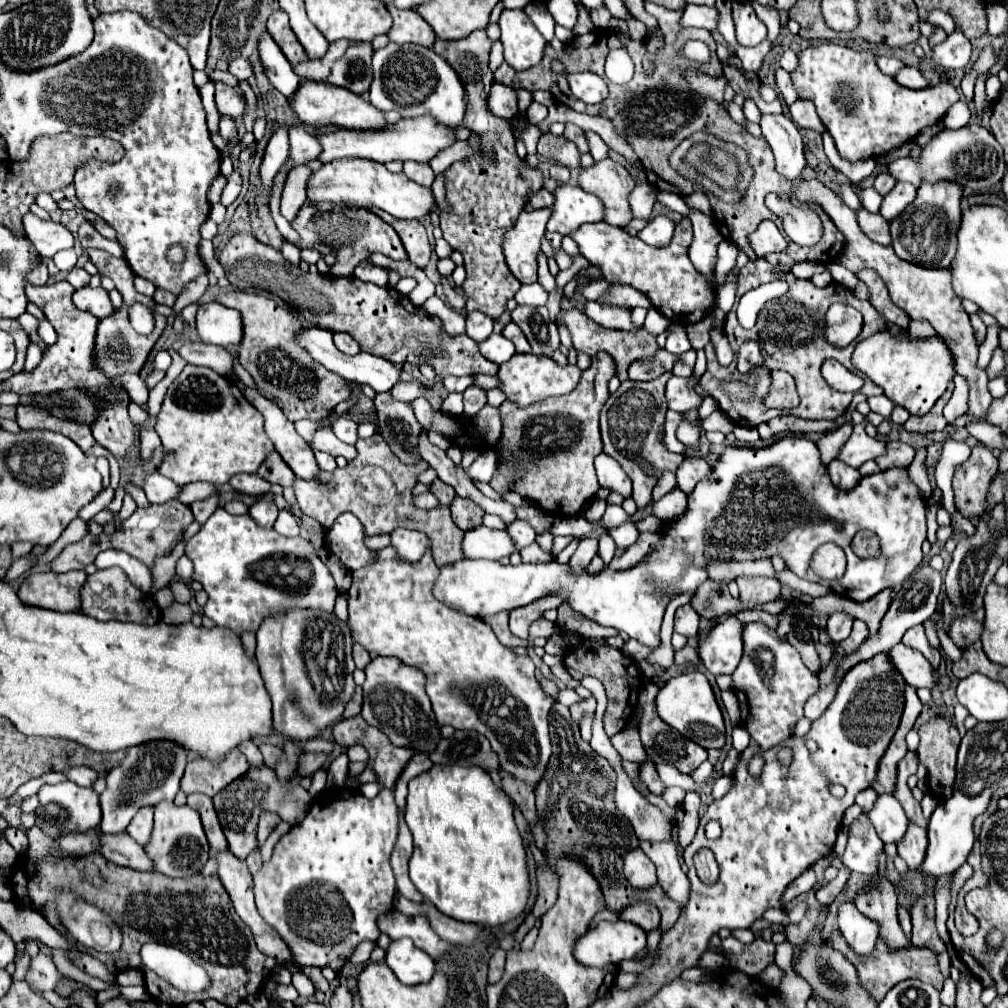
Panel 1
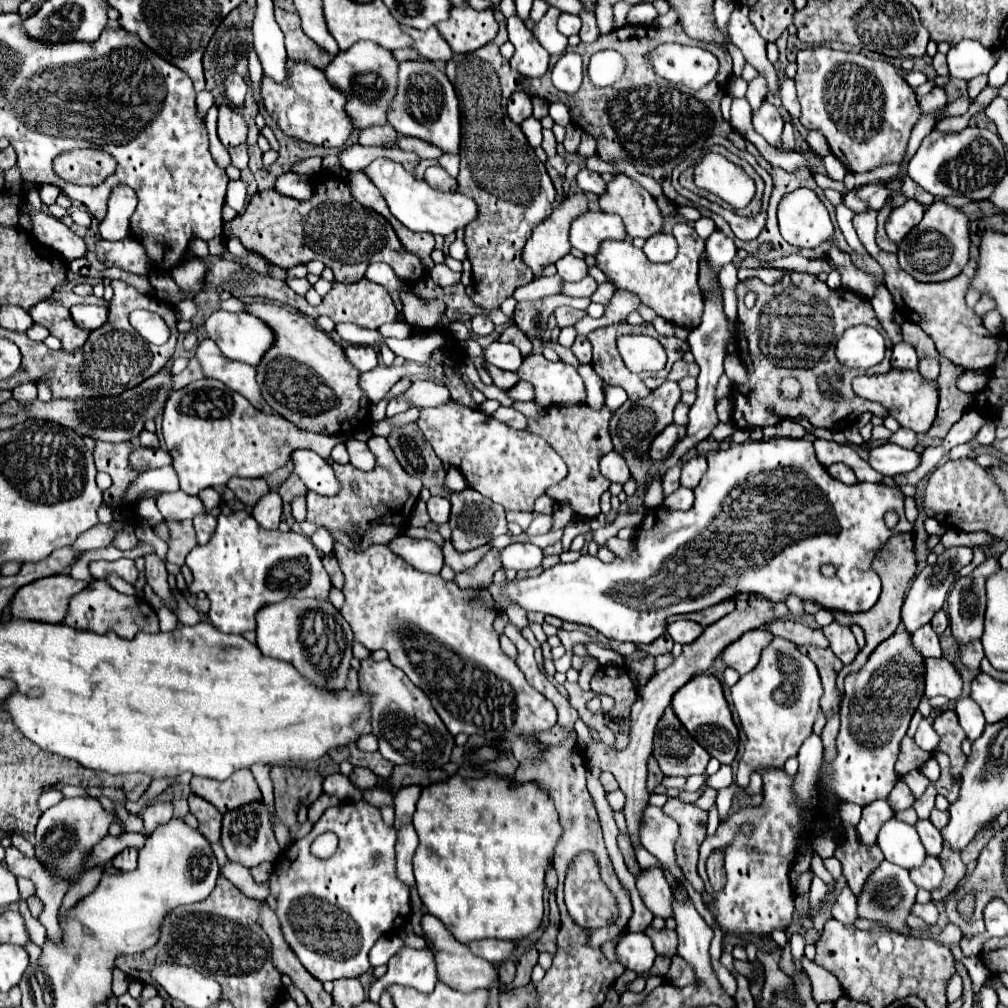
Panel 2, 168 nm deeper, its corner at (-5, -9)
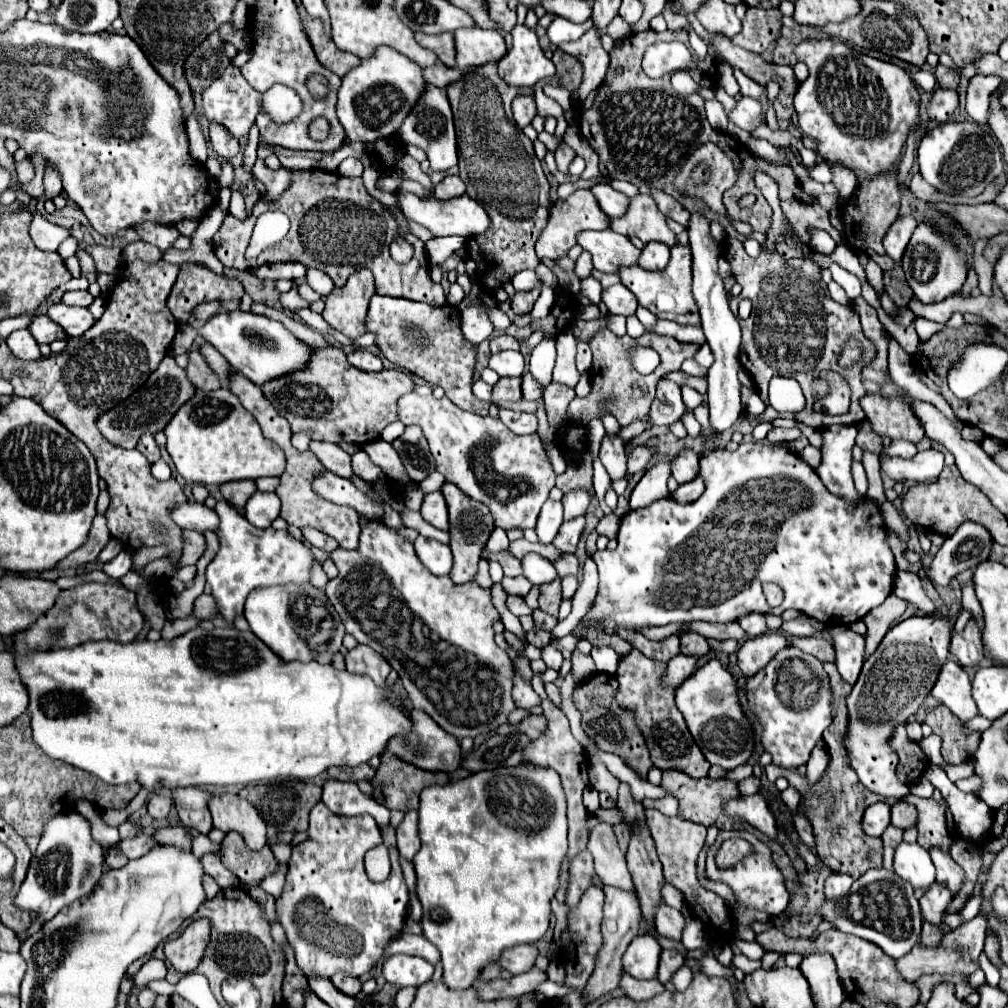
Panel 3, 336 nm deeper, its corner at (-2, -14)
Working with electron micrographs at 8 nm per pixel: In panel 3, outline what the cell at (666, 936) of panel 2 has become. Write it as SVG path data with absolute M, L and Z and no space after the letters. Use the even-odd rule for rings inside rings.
M662 950L660 956L660 968L658 968L658 980L664 984L670 980L670 976L684 964L684 956L678 950Z

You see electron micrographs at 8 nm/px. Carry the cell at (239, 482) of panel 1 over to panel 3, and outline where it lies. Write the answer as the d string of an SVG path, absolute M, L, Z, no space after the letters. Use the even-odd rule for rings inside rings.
M238 480L238 482L226 482L220 486L220 492L226 502L230 502L236 510L244 510L250 496L256 492L256 482L252 480Z

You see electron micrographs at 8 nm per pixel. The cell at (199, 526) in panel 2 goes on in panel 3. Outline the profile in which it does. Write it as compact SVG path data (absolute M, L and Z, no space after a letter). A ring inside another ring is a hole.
M204 532L204 538L206 538L206 552L200 556L200 560L198 560L198 564L196 564L196 568L198 568L198 574L196 574L196 578L194 580L200 580L200 582L204 582L204 568L210 564L210 560L216 556L216 552L218 552L218 538L216 538L216 534L214 532Z

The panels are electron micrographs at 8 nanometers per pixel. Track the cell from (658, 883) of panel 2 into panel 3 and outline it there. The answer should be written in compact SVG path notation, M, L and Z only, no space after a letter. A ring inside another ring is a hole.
M658 904L658 912L654 912L654 926L658 934L680 940L682 928L684 928L684 918L678 910L670 908L668 904Z

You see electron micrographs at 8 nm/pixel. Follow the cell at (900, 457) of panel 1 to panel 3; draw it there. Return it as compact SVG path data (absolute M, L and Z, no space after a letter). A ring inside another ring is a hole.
M884 330L884 336L888 338L888 350L890 350L888 362L890 362L891 379L894 380L900 388L904 388L906 392L910 392L914 398L926 400L926 402L934 404L948 420L952 420L952 424L954 424L958 430L962 430L962 428L964 428L962 422L958 422L958 420L954 418L954 412L952 412L952 408L948 408L948 404L944 402L944 398L942 398L938 392L926 388L926 386L920 382L910 354L906 354L906 350L904 350L904 348L892 338L892 334L888 334L886 330Z

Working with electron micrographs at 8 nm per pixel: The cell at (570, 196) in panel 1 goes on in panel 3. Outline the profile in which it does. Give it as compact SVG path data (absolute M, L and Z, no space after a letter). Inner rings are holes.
M584 230L578 234L582 250L592 254L594 268L600 272L618 272L620 266L636 264L640 250L630 242L628 236L606 230Z

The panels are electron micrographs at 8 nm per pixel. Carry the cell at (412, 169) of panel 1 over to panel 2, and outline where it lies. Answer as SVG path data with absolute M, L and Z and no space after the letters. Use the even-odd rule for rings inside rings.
M427 167L425 181L439 191L457 191L457 181L443 167Z

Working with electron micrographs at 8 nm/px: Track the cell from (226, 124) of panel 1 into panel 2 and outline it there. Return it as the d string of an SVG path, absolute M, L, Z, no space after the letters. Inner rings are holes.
M239 145L239 147L233 147L229 149L229 155L231 155L231 165L235 165L237 169L245 169L247 167L247 161L249 161L249 155L247 155L247 145Z

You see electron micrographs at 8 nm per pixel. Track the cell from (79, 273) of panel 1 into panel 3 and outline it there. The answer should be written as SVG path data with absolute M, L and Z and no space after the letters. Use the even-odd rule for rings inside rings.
M76 290L76 292L66 292L62 296L62 302L68 306L90 306L92 304L92 294L88 290Z

